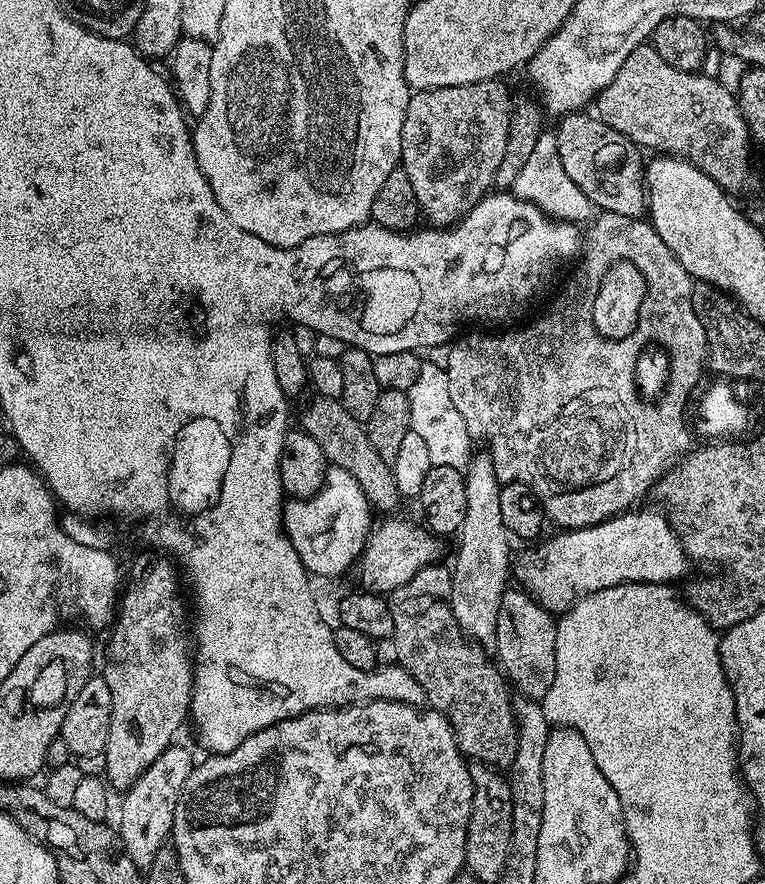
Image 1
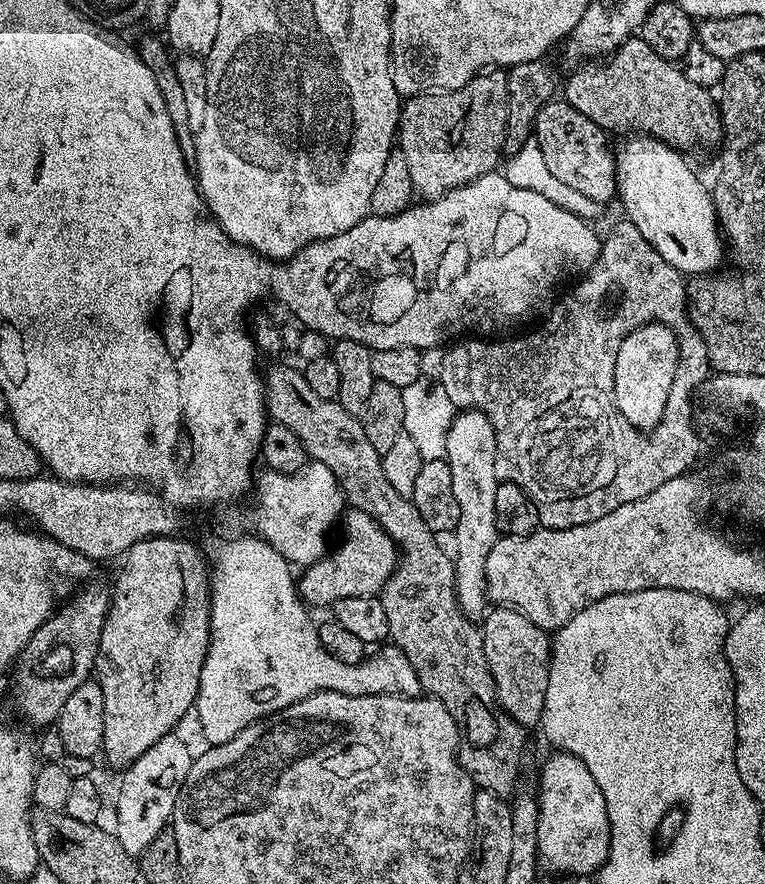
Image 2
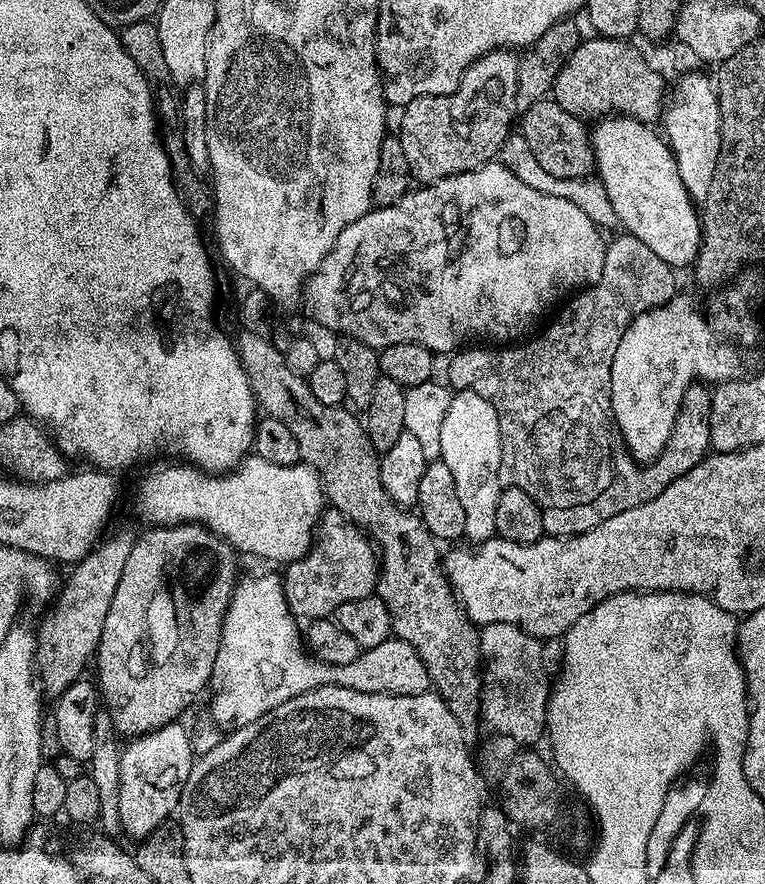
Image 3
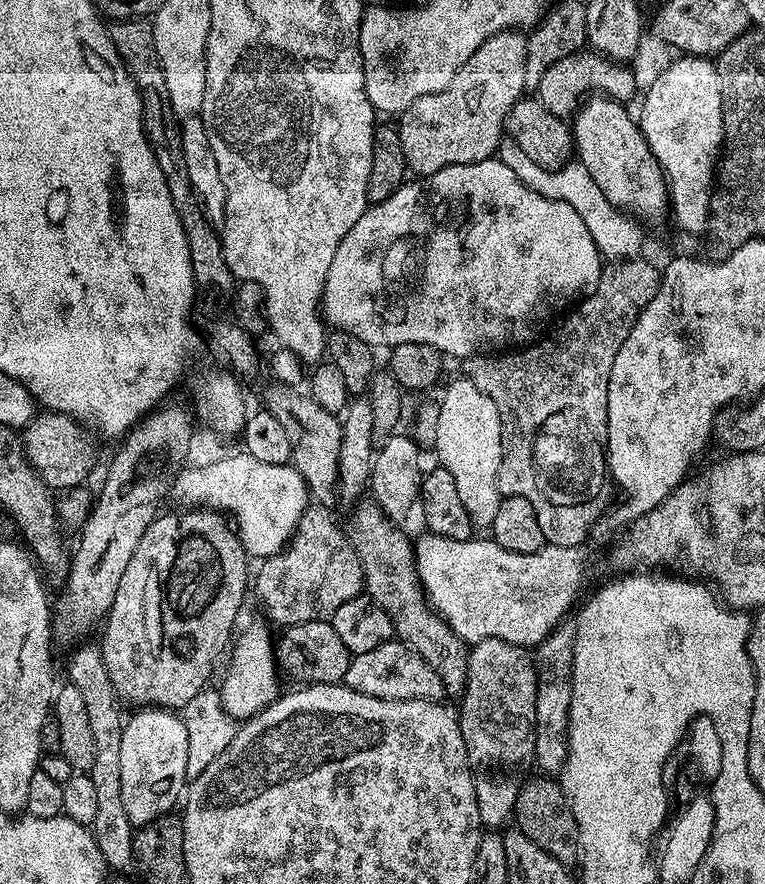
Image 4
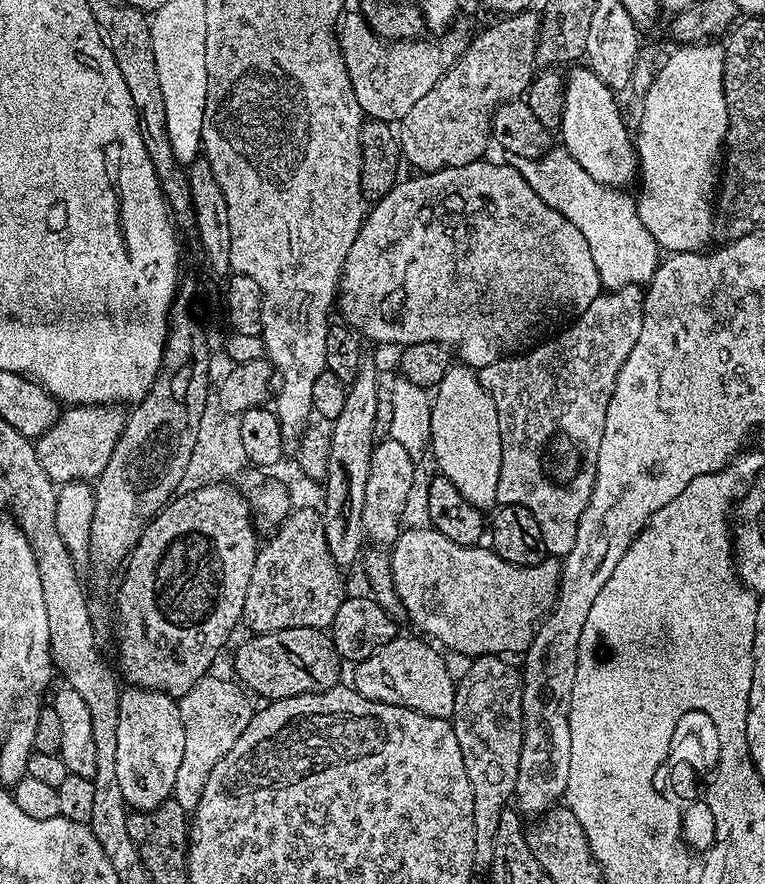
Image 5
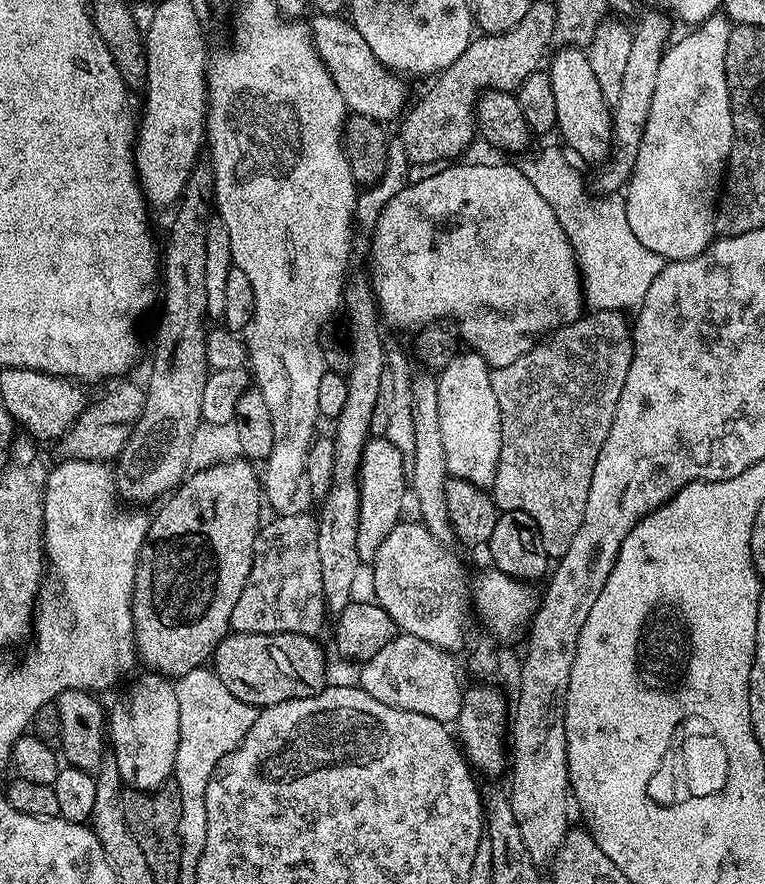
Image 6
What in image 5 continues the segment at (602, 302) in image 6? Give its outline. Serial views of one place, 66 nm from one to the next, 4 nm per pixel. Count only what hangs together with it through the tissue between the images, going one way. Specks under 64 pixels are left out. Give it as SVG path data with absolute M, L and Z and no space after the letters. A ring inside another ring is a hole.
M563 146L553 147L543 156L516 160L512 168L518 170L526 182L530 182L530 190L534 190L542 202L558 210L570 222L574 222L578 230L582 230L582 238L586 238L586 246L590 246L594 266L598 266L600 283L605 289L644 286L652 279L661 262L662 252L656 247L646 226L642 226L635 199L624 193L627 191L594 182L594 178L590 178L590 174L586 174L586 170L574 162Z

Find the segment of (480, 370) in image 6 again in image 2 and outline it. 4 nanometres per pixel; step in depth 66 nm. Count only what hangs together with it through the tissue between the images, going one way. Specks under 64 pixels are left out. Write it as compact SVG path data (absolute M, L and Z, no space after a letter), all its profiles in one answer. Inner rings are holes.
M464 410L456 416L445 442L450 478L454 478L454 498L458 498L458 526L454 533L456 552L456 601L469 619L479 621L489 611L486 560L498 539L494 494L496 493L496 435L484 412Z

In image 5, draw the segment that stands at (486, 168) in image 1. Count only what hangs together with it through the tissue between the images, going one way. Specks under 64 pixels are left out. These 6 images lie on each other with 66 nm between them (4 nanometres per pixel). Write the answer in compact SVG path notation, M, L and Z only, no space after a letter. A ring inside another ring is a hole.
M535 11L517 12L515 16L504 16L497 24L484 28L476 37L467 41L464 53L457 58L434 90L428 91L398 124L400 151L421 173L437 172L443 168L466 166L485 155L492 140L492 115L498 105L519 100L532 85L537 71L535 50L538 47L541 17Z

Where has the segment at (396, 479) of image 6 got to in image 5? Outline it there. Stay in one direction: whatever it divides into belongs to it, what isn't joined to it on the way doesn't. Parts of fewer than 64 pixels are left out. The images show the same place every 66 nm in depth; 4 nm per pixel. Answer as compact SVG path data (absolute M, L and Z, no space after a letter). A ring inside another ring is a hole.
M381 439L373 448L364 507L364 531L369 541L380 546L391 546L396 543L405 523L404 511L407 510L408 499L412 496L416 466L418 466L417 461L407 452L406 447L392 439Z

